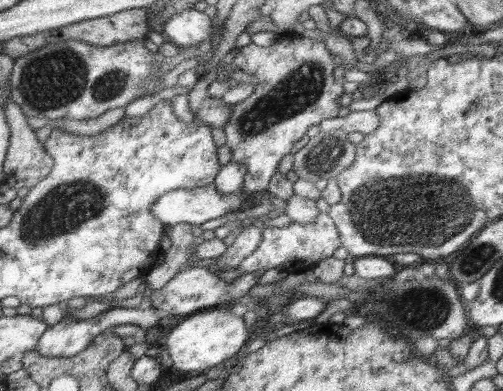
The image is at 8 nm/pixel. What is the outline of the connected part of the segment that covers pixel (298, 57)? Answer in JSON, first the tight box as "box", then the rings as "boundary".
{"box":[223,34,343,194],"boundary":[[[293,34],[277,35],[274,43],[266,47],[256,46],[254,43],[239,47],[232,58],[229,67],[238,67],[246,73],[256,77],[258,82],[250,97],[232,106],[231,117],[227,118],[223,126],[225,144],[230,152],[230,163],[240,163],[245,166],[245,175],[240,190],[244,194],[262,192],[268,188],[270,177],[277,172],[279,161],[290,153],[292,146],[306,134],[312,125],[319,125],[324,119],[337,117],[339,104],[337,98],[343,94],[342,85],[335,84],[332,75],[337,66],[333,54],[326,49],[324,42],[316,38],[306,38]]]}

